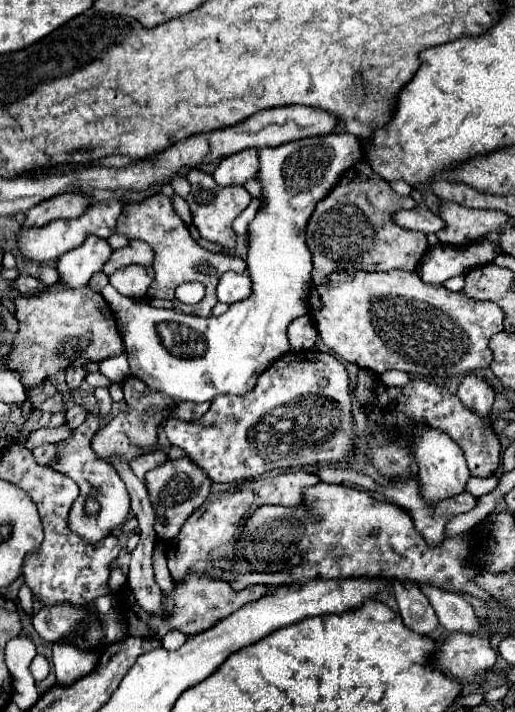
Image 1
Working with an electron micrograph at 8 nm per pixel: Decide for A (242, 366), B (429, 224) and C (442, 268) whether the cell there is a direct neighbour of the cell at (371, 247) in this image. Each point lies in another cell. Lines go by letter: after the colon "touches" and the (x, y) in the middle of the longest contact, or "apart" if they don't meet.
A: touches (306, 225)
B: touches (402, 226)
C: touches (422, 259)

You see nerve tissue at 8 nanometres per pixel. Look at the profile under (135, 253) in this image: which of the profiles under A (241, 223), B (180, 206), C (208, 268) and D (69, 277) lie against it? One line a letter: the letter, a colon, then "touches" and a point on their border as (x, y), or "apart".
A: apart
B: apart
C: touches (148, 244)
D: touches (107, 260)

